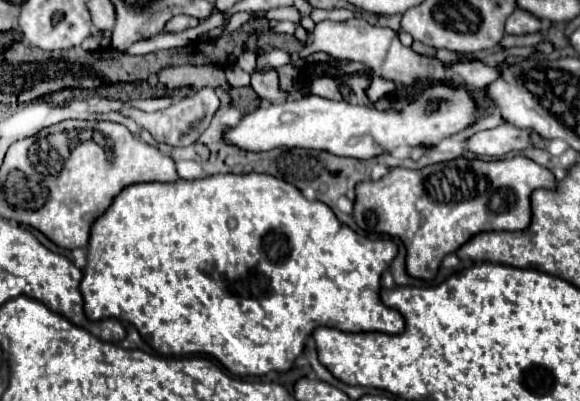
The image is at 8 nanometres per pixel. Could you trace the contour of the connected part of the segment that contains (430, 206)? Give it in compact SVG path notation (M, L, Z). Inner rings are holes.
M524 156L494 162L456 158L448 164L432 164L420 170L392 168L380 180L366 180L356 184L352 218L368 234L382 232L400 238L406 246L406 272L414 278L432 280L440 268L442 258L456 252L474 234L492 230L524 230L530 224L530 194L540 186L556 186L552 172Z

